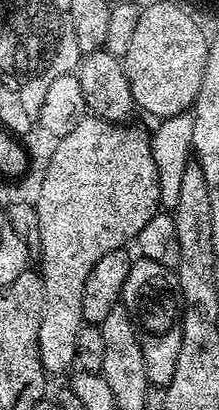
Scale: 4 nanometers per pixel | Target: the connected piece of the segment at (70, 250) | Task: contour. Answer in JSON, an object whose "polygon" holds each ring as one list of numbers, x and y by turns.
{"polygon":[[84,116,65,137,59,139,53,160,45,168,39,194,33,203,34,229,39,230,37,272,43,277,45,292,39,351,41,364,51,376,66,375,76,365,78,332,85,325,81,292,85,292,85,280,89,280,93,264,97,264,105,252,124,249,128,245,126,242,134,240,141,228,145,228,152,216,161,210,157,166,151,155,151,139,147,130,138,130,131,125]]}

